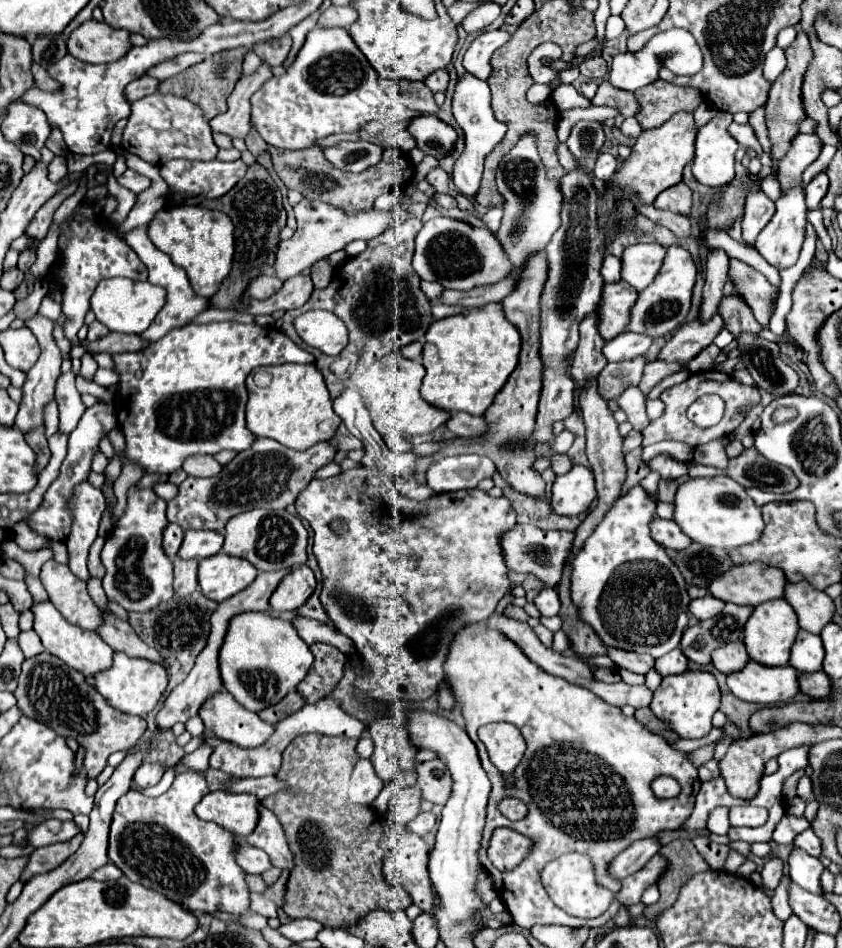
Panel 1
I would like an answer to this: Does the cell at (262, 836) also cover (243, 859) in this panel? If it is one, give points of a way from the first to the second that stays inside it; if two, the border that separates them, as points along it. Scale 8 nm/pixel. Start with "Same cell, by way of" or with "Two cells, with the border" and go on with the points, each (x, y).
Two cells, with the border (245, 840), (249, 845), (265, 851), (271, 858), (271, 863), (274, 866)

